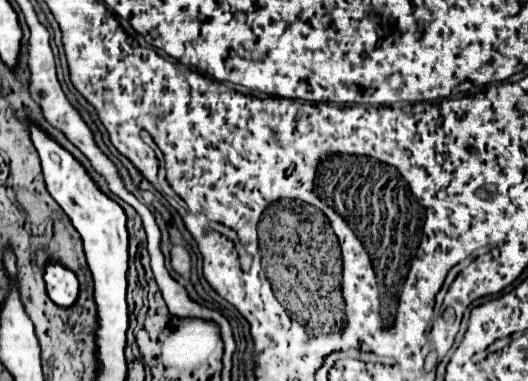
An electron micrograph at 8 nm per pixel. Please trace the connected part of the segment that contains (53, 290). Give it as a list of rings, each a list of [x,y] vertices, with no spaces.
[[[50,262],[44,268],[44,282],[48,296],[58,306],[72,306],[78,296],[78,278],[72,270],[58,262]]]

